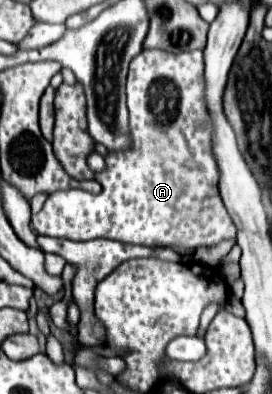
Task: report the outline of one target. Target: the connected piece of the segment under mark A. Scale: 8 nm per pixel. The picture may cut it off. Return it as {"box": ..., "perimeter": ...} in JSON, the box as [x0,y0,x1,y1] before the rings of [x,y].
{"box":[32,50,236,250],"perimeter":[[[142,50],[128,72],[126,96],[130,112],[130,146],[126,150],[108,150],[106,168],[94,174],[102,184],[98,196],[78,188],[58,190],[48,196],[42,210],[32,216],[38,234],[66,240],[108,238],[124,244],[168,246],[196,250],[198,246],[214,246],[222,240],[234,240],[236,228],[218,194],[218,166],[210,148],[210,118],[202,100],[204,60],[200,50],[192,52],[158,52]]]}

